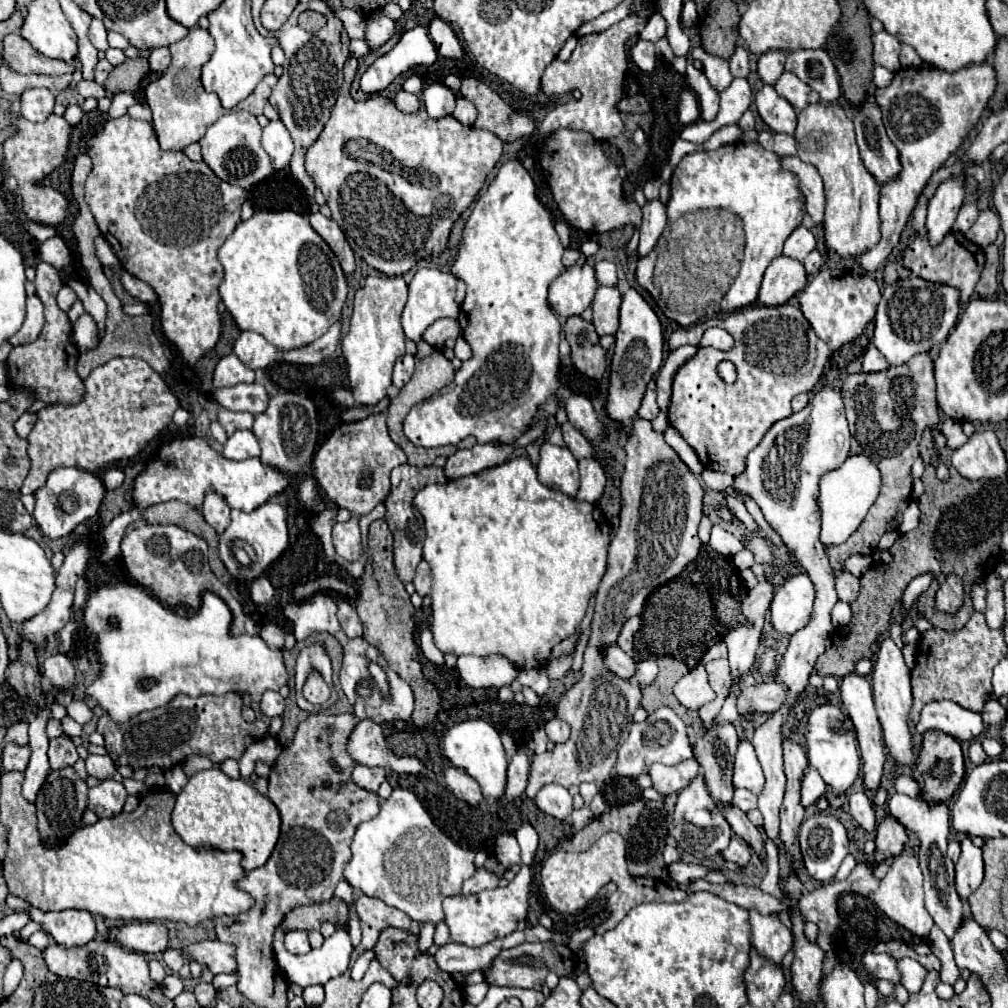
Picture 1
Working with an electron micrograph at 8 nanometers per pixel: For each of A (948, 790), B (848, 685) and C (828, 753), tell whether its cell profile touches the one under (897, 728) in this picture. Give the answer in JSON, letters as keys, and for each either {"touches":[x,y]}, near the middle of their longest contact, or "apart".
{"A":{"touches":[916,759]},"B":{"touches":[878,719]},"C":"apart"}

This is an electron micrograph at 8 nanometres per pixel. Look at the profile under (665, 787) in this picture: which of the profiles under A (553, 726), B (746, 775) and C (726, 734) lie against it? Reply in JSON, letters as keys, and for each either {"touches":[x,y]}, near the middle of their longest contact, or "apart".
{"A":"apart","B":"apart","C":{"touches":[698,763]}}

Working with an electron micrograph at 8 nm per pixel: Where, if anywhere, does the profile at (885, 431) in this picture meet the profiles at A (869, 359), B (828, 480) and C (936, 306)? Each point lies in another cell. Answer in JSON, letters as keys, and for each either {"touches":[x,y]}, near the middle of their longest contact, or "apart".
{"A":{"touches":[876,372]},"B":{"touches":[871,503]},"C":{"touches":[909,359]}}

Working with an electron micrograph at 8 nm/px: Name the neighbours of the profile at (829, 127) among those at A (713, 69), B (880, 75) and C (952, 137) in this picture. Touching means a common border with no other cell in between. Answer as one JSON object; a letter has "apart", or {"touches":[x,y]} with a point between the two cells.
{"A":"apart","B":"apart","C":{"touches":[878,226]}}

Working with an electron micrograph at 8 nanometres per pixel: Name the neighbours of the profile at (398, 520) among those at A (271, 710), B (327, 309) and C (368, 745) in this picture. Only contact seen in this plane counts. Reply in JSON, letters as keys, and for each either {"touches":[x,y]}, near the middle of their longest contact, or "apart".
{"A":"apart","B":"apart","C":"apart"}

